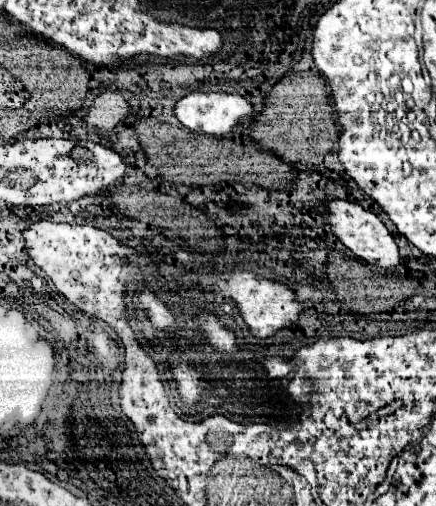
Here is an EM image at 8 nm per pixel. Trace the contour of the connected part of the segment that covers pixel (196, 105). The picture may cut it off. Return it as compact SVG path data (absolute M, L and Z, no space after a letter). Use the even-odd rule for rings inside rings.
M192 92L180 98L174 104L174 116L180 120L182 126L186 126L192 132L210 134L210 136L224 136L230 134L236 126L240 126L244 120L254 116L254 106L242 98L240 94L204 94L204 92Z

